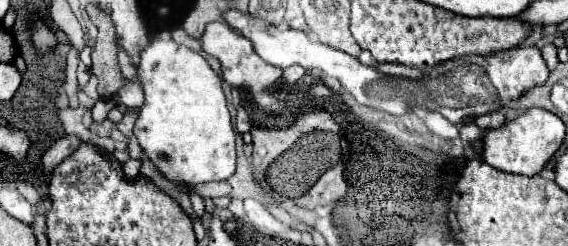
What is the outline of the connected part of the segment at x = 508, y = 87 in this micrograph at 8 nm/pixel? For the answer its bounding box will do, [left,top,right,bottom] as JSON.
[474,46,550,110]

